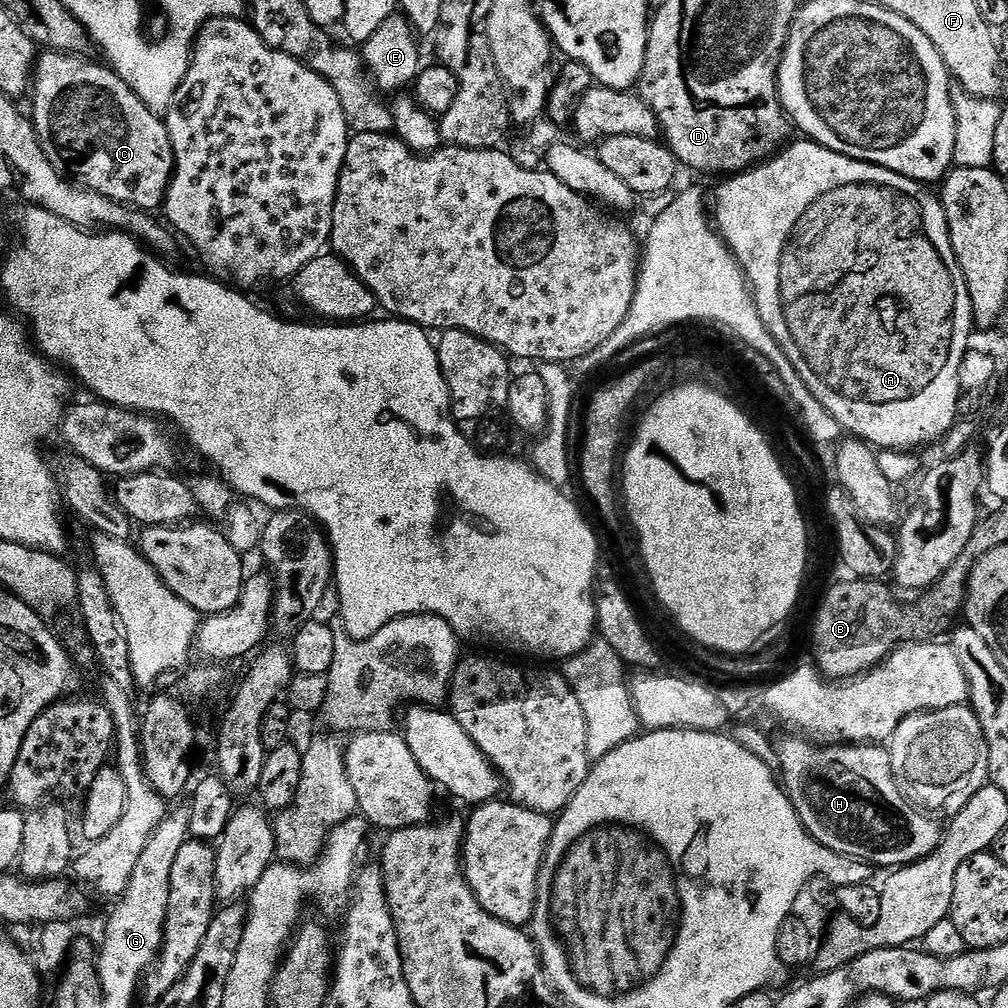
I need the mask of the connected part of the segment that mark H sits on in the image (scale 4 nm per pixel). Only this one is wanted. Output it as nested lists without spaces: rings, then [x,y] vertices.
[[[803,738],[784,739],[788,740],[776,744],[778,758],[781,759],[778,772],[782,777],[782,787],[788,793],[804,829],[823,848],[829,848],[840,856],[849,856],[877,869],[897,870],[925,859],[940,844],[941,826],[939,828],[932,821],[935,819],[931,815],[917,810],[910,803],[894,778],[888,752],[883,747],[870,744],[825,746]]]

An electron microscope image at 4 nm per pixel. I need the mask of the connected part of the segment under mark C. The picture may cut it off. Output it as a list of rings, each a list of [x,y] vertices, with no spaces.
[[[45,51],[43,55],[37,59],[34,65],[34,89],[30,94],[32,100],[32,112],[30,111],[30,119],[32,127],[36,130],[36,137],[42,146],[42,150],[46,154],[46,158],[53,166],[58,169],[67,179],[75,182],[79,187],[87,188],[90,192],[97,192],[106,198],[110,198],[114,202],[131,206],[137,210],[153,210],[159,209],[166,199],[168,187],[172,182],[172,176],[176,167],[176,155],[172,152],[172,143],[168,137],[168,126],[163,119],[160,120],[147,108],[149,106],[143,99],[136,96],[134,90],[124,84],[119,74],[114,72],[112,68],[105,66],[103,63],[91,64],[91,59],[77,58],[74,56],[65,56],[62,52]]]

